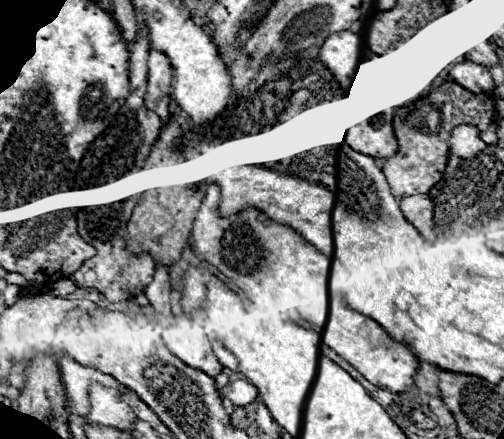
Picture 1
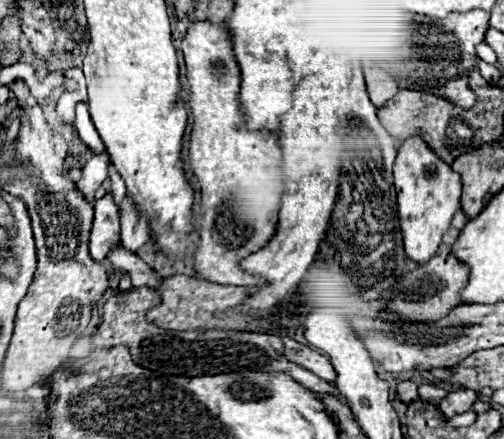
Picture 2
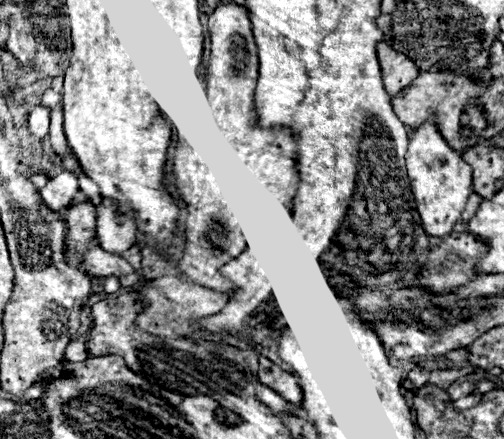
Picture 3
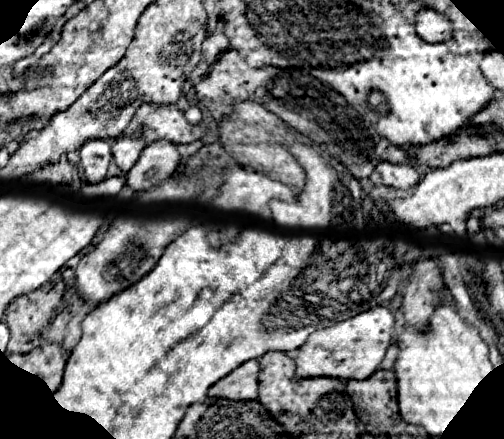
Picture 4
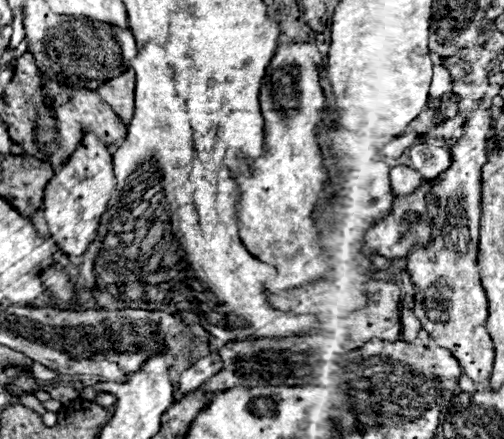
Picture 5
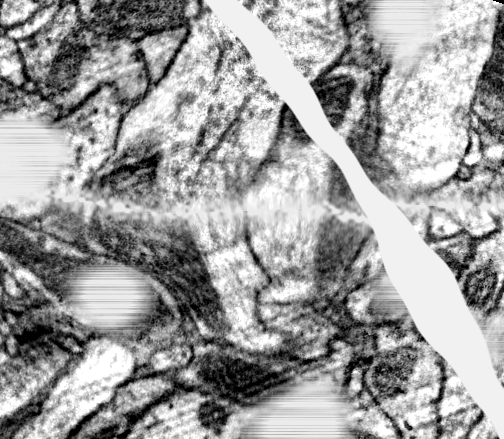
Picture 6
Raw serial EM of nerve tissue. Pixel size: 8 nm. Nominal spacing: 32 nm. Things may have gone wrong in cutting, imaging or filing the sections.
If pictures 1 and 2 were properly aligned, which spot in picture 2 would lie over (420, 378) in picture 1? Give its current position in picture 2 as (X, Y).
(216, 14)

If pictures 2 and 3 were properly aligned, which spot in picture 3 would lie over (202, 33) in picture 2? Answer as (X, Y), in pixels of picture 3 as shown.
(228, 7)

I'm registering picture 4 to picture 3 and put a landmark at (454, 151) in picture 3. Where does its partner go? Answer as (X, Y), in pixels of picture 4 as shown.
(341, 376)

